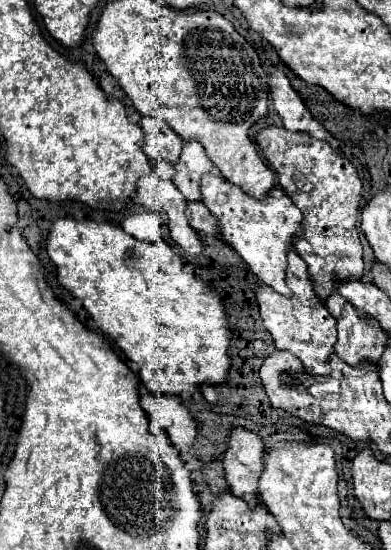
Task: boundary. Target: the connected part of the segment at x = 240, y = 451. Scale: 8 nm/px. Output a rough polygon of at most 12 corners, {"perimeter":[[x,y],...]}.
{"perimeter":[[233,429],[223,457],[231,491],[251,507],[263,505],[257,481],[265,443]]}

